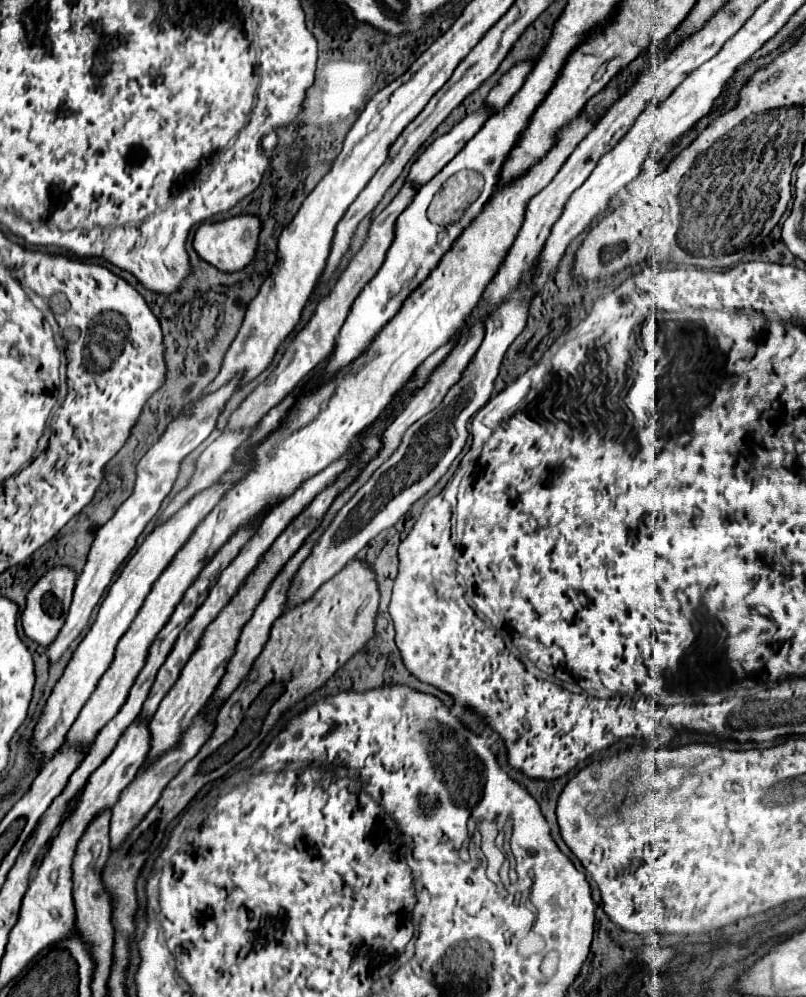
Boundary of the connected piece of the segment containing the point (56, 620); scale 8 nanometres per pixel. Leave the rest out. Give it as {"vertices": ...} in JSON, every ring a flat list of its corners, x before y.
{"vertices":[[71,566,51,568,37,580,37,584,29,590,29,596,25,600,25,610,21,614,21,624,27,638,35,640,41,646,49,646,55,640,57,632,65,624,65,616,71,606,75,580,77,580,77,572]]}

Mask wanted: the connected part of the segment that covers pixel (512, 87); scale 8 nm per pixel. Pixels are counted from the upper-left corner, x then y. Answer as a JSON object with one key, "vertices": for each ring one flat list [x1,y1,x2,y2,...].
{"vertices":[[529,62,517,64,517,66,515,66,513,70,509,70,509,72,499,80,499,84,489,92,485,104,489,102,491,108,493,108,493,112,501,110,501,108,513,98,513,94,523,86,523,82,525,82,525,78,527,78,527,74,529,74,531,70,533,70,533,62,531,62,531,64,529,64]]}

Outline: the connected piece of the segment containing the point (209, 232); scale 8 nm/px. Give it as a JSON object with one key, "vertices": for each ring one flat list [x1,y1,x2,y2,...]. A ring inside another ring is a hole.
{"vertices":[[233,216,217,222,203,222,195,230,193,248,207,264,213,264,221,272,235,272,245,268,253,260,253,252,257,248,257,236,261,230,261,222,255,216]]}

